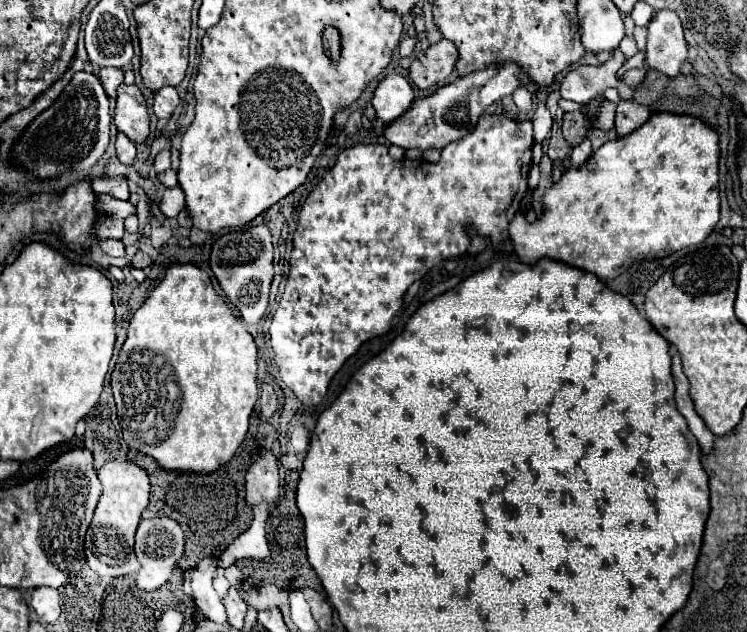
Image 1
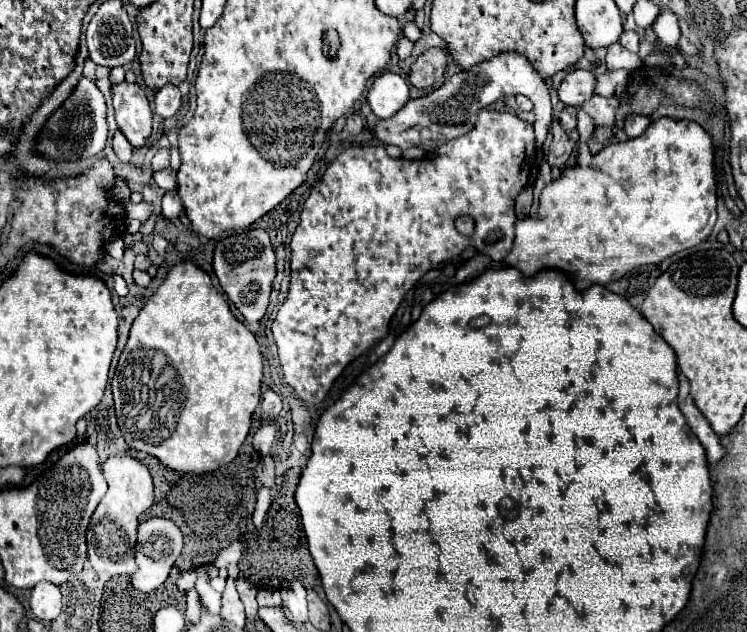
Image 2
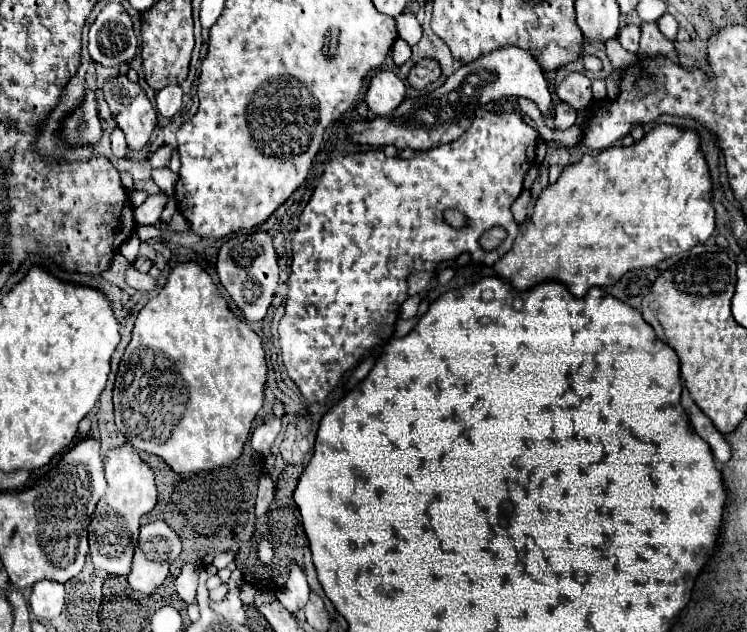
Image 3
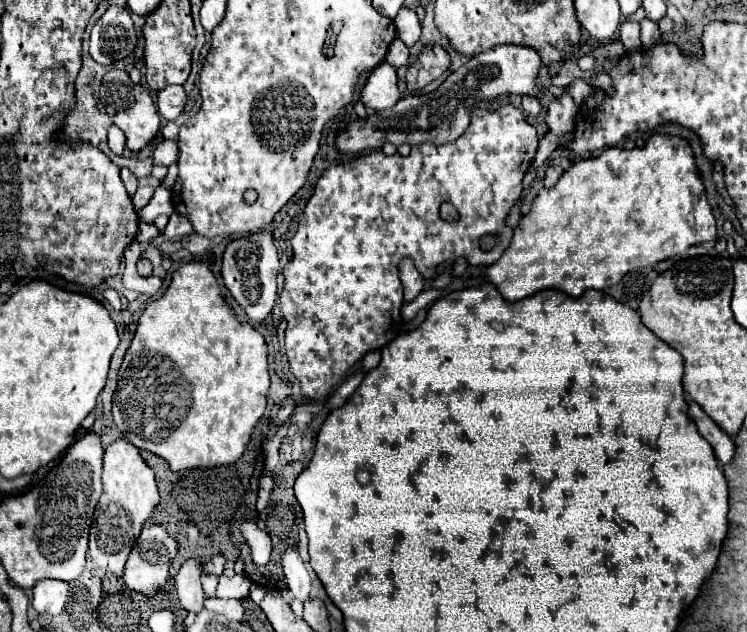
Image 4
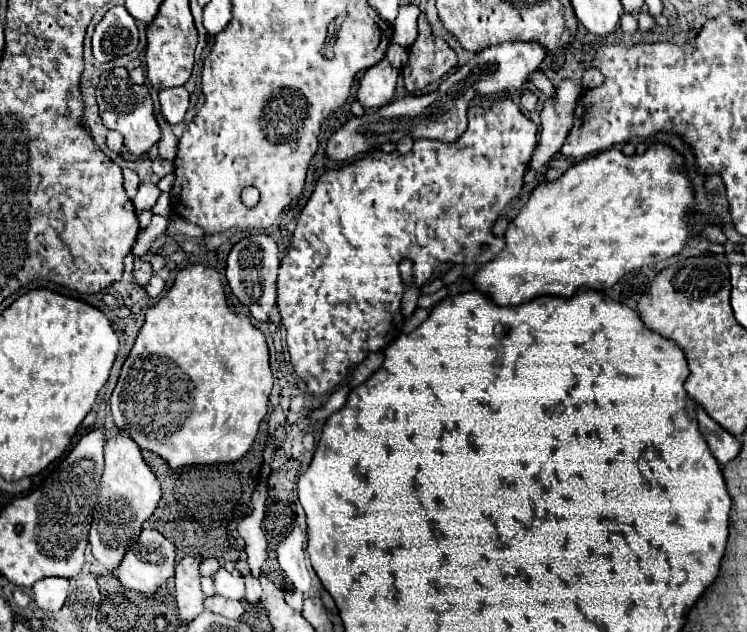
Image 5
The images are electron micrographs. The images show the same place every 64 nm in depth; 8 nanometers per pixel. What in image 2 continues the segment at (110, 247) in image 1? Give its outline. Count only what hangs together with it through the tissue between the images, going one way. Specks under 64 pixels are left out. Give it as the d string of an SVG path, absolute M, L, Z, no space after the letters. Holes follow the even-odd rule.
M114 238L112 242L108 242L104 246L104 252L110 254L112 258L118 258L120 260L124 256L124 242L122 242L122 238Z

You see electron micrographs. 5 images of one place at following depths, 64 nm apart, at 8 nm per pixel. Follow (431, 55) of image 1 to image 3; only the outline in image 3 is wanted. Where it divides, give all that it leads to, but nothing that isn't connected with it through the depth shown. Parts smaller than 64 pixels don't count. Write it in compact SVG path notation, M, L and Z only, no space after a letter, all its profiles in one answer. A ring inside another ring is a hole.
M422 58L418 64L412 66L408 74L408 82L412 88L422 90L432 84L440 76L440 64L434 58Z

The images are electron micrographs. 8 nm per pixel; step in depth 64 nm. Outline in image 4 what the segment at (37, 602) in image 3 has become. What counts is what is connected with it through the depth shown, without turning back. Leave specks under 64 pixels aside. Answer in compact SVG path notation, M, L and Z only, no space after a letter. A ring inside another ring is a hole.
M40 580L34 586L32 606L42 616L58 616L68 600L68 584L62 580Z

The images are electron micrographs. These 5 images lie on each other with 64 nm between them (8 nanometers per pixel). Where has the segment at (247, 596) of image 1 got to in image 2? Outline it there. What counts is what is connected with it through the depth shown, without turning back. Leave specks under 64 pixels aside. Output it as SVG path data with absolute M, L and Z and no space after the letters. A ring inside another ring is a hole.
M258 590L256 600L258 600L260 608L264 608L264 606L282 606L280 590Z

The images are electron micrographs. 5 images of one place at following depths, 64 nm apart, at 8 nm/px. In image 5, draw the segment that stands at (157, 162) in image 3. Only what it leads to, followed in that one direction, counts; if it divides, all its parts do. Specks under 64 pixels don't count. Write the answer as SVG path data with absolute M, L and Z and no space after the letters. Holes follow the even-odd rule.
M158 114L156 118L158 118L158 124L160 124L160 128L162 128L162 138L160 138L160 142L158 142L158 158L162 158L162 160L166 160L166 162L174 162L176 150L178 150L178 140L176 140L176 136L172 134L168 122L162 118L162 114Z

